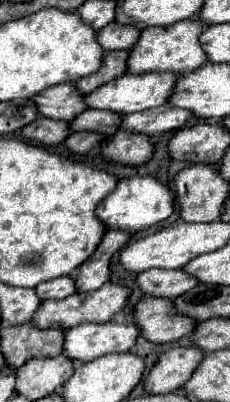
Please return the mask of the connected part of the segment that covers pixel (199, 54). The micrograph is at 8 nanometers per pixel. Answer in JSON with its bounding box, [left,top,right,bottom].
[128,19,208,75]

